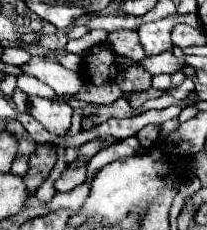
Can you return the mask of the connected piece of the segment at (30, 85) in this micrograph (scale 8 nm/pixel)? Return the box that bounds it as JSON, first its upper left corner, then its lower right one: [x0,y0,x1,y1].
[18,73,56,99]

